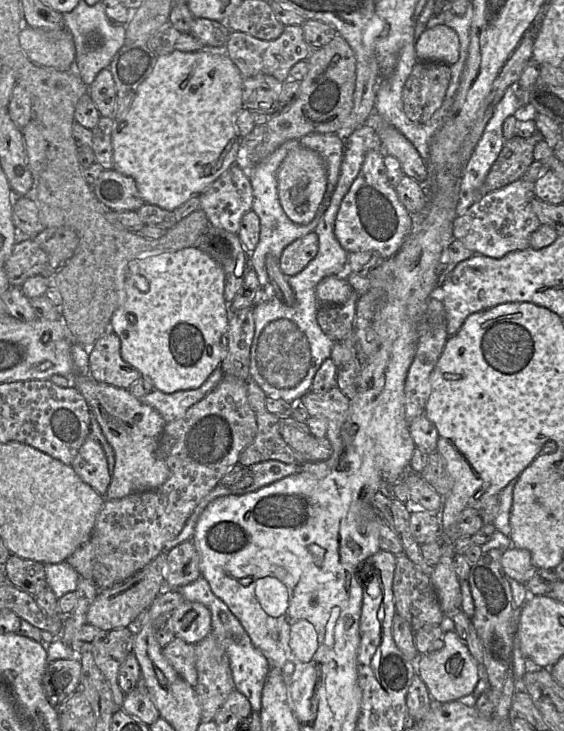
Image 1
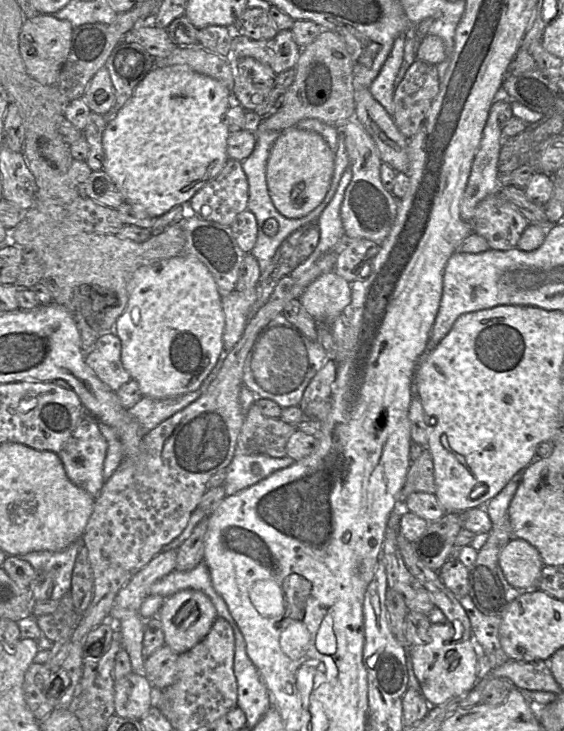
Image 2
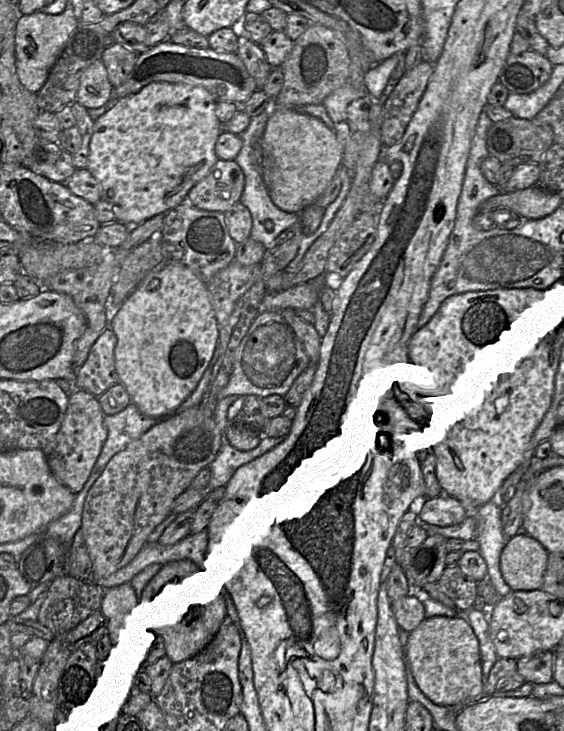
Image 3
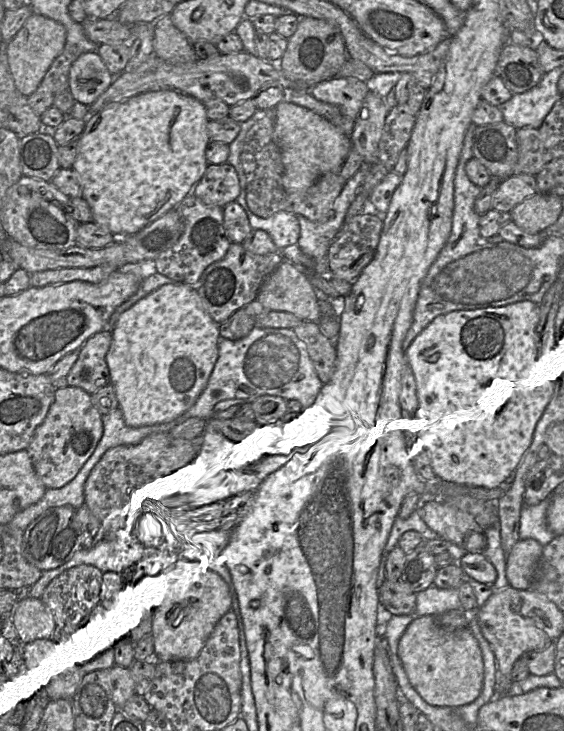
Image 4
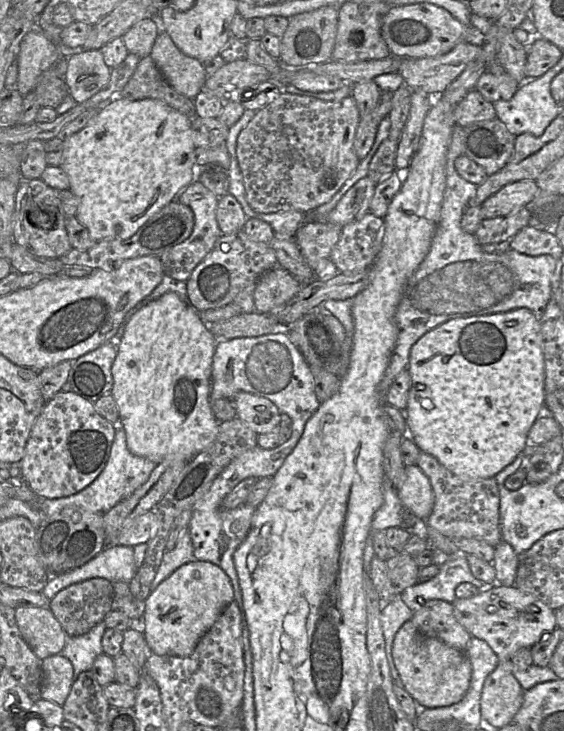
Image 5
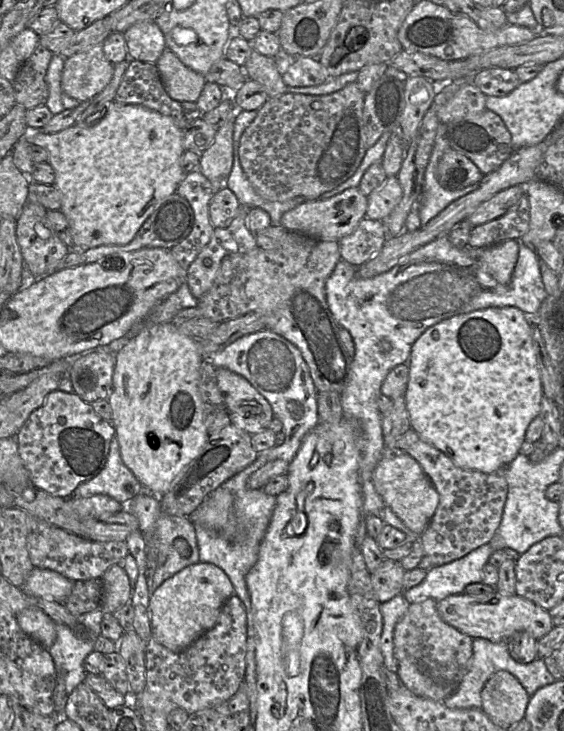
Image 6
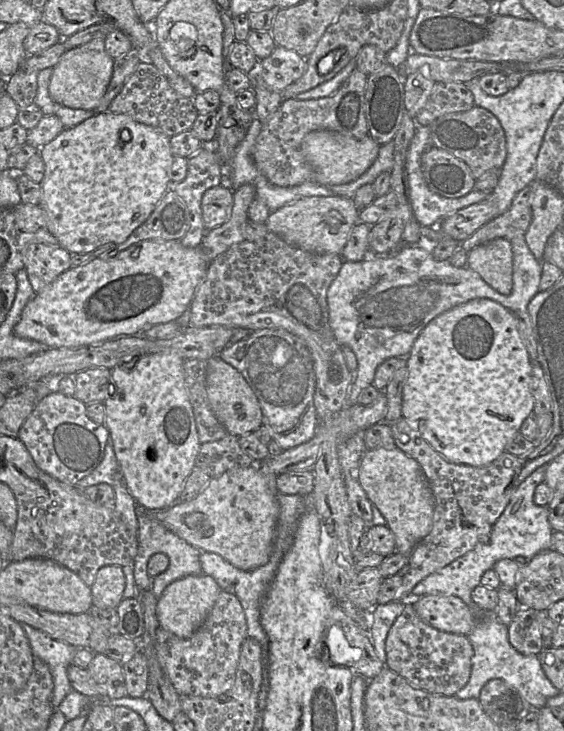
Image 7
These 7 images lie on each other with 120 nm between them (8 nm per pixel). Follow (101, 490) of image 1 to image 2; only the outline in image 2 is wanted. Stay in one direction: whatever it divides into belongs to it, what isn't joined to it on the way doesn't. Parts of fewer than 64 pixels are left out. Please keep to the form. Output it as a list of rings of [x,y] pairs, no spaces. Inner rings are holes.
[[[87,411],[83,414],[68,441],[56,453],[60,458],[68,479],[88,492],[93,498],[97,497],[104,484],[103,464],[106,456],[107,443],[98,427],[98,420]]]

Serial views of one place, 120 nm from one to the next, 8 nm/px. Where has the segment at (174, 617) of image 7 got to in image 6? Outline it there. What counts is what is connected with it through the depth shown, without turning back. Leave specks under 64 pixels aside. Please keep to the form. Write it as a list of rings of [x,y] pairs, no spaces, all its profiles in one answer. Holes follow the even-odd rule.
[[[198,562],[183,568],[165,580],[149,597],[153,637],[172,652],[184,651],[216,625],[223,604],[232,595],[232,583],[214,564]]]

